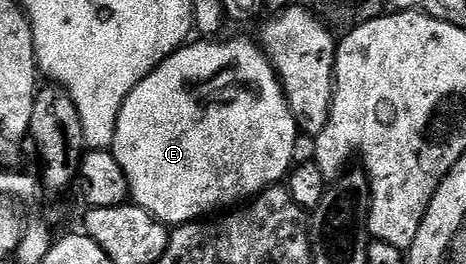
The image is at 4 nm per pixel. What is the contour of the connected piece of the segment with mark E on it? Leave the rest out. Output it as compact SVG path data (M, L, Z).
M221 37L216 41L197 41L201 43L190 42L186 46L177 48L150 75L143 77L143 81L139 81L135 89L131 89L131 93L123 101L117 118L111 150L119 161L119 165L123 165L123 173L127 173L127 185L132 202L166 225L195 223L212 216L209 214L219 210L220 207L236 208L260 195L266 187L280 184L295 163L293 154L297 151L297 139L299 140L297 122L291 113L289 102L285 100L285 90L282 89L281 82L277 80L275 69L269 64L269 58L254 40L252 43L249 39L225 38Z

